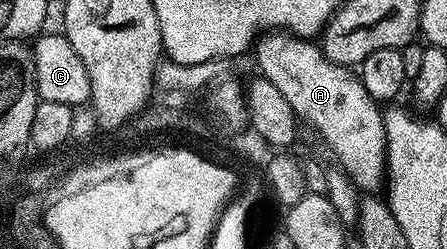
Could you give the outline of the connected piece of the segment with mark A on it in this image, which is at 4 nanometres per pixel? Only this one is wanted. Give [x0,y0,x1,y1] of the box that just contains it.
[257,30,387,193]

